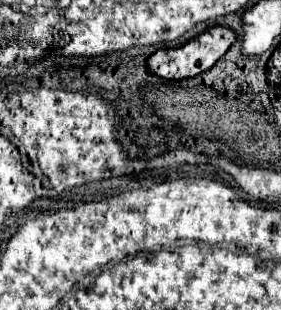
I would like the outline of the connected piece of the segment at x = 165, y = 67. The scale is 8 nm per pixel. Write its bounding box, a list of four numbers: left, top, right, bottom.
[148,25,236,79]

